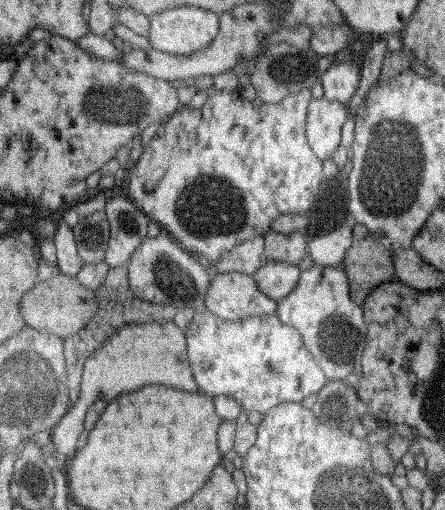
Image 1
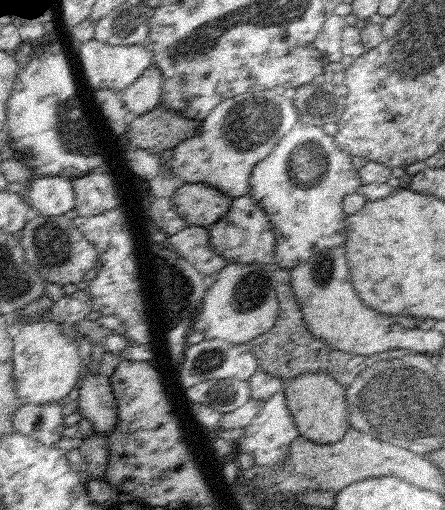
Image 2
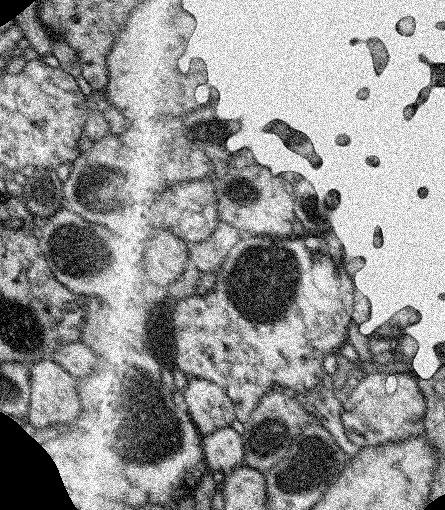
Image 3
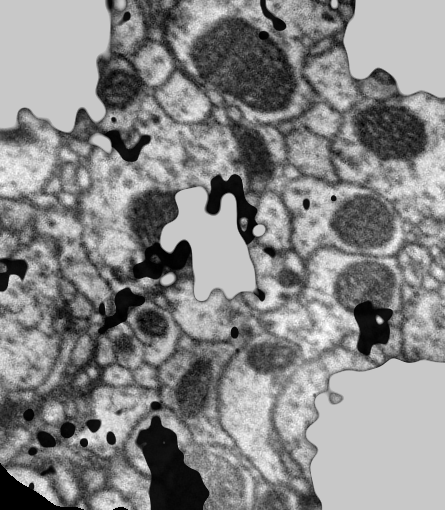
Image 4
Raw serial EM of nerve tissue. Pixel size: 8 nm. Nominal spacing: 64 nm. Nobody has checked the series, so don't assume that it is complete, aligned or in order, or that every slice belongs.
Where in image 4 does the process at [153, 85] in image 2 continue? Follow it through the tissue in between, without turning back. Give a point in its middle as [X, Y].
[327, 120]

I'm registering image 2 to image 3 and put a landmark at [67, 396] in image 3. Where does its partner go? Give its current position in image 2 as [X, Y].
[105, 83]

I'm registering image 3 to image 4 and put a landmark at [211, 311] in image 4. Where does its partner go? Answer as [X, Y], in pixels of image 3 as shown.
[255, 196]

